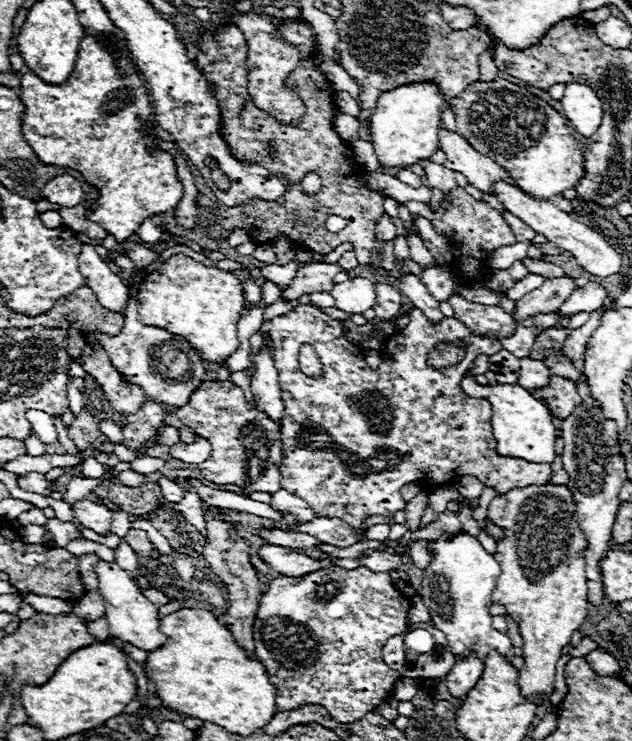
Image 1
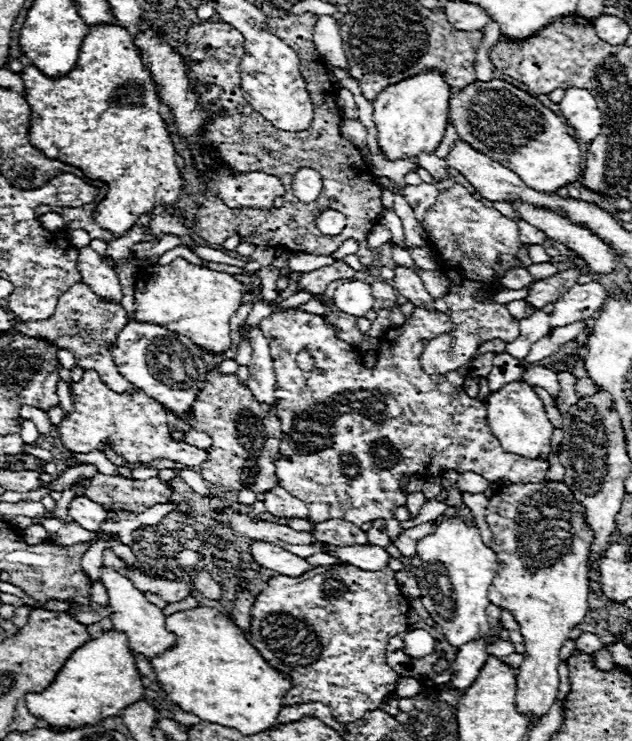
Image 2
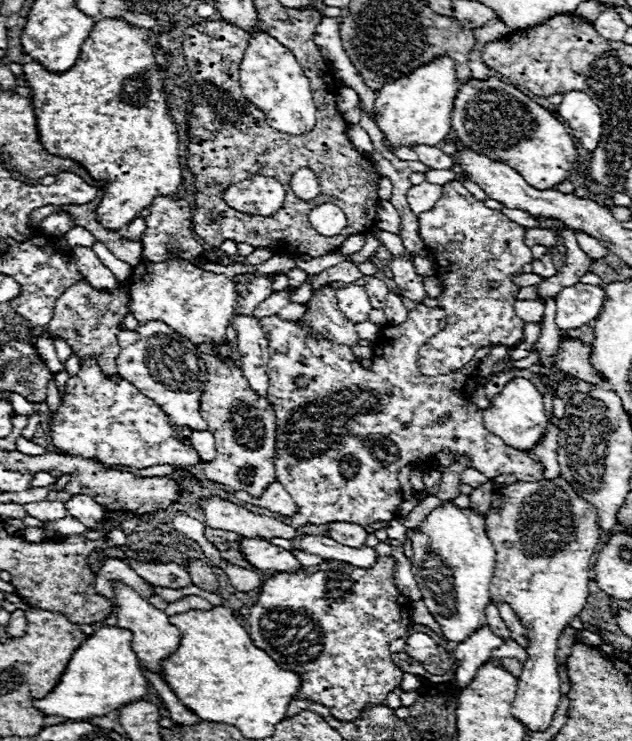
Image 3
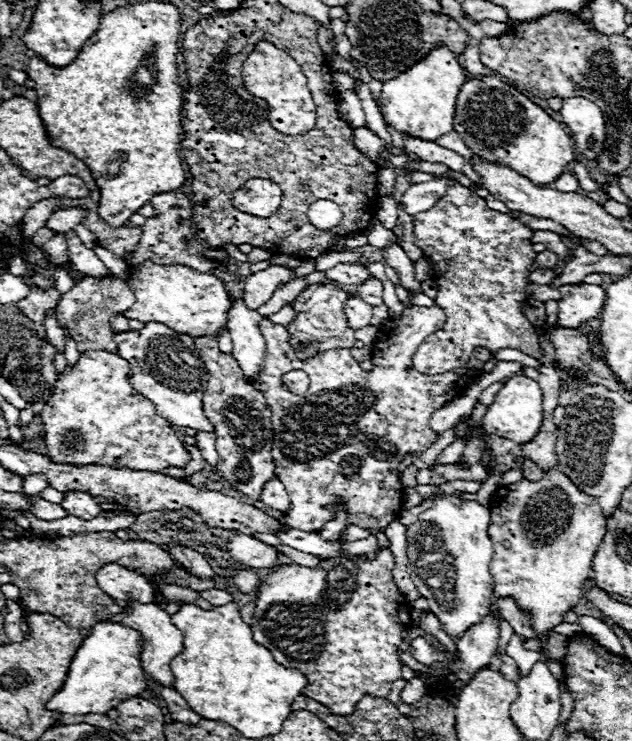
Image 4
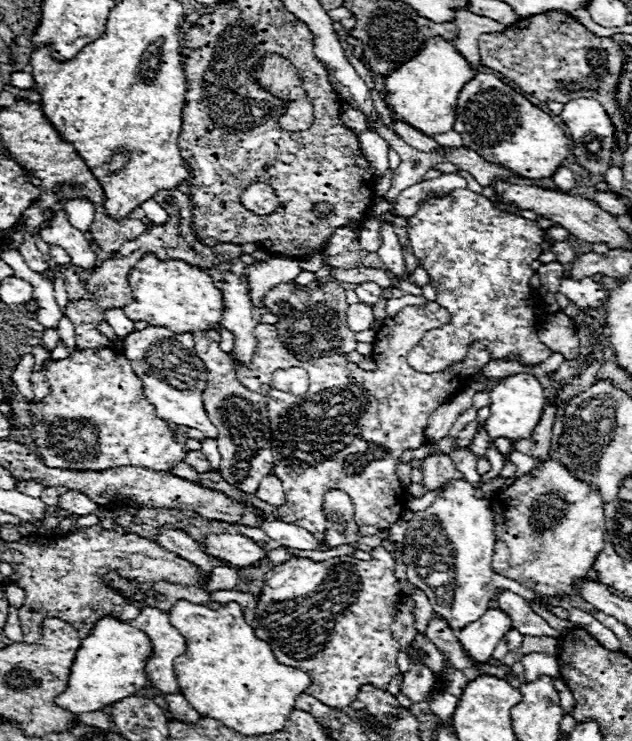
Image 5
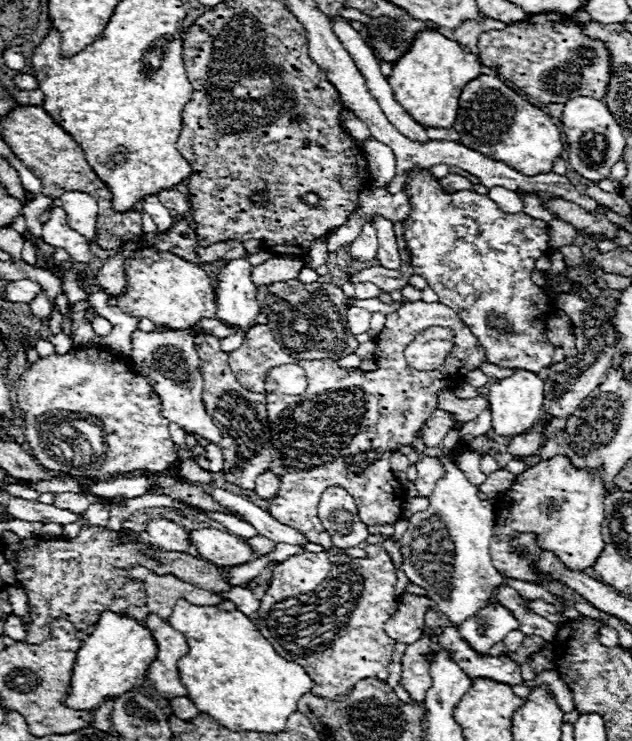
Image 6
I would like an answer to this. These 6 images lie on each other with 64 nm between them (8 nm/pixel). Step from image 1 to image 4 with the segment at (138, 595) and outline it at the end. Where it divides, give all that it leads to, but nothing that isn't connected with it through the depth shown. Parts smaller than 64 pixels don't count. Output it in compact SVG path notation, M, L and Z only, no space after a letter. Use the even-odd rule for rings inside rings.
M130 600L130 616L126 616L120 624L128 624L130 628L134 628L142 634L144 650L142 650L140 660L142 660L144 672L156 684L166 686L166 688L174 688L174 676L170 672L170 660L182 652L184 638L182 638L182 632L170 622L170 614L156 604L140 604L138 600Z

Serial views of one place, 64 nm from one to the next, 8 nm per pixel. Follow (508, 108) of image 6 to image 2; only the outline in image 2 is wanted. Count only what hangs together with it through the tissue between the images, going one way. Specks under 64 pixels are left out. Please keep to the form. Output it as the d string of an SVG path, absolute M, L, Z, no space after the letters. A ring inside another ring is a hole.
M492 78L490 82L474 82L468 84L468 88L456 92L450 98L450 122L456 128L460 140L472 144L472 148L478 152L492 156L492 160L500 160L500 164L512 168L524 180L524 184L536 192L556 192L560 186L574 182L580 174L582 150L578 142L568 134L568 126L536 98L504 80Z

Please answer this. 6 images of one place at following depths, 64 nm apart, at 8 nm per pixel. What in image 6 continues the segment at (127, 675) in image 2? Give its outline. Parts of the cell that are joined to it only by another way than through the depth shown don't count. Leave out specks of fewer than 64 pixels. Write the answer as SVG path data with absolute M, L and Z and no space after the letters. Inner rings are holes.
M104 610L98 624L92 628L90 636L82 640L82 646L76 654L72 686L64 704L74 710L94 710L104 698L116 698L140 686L146 678L146 668L156 658L156 654L156 640L140 620Z

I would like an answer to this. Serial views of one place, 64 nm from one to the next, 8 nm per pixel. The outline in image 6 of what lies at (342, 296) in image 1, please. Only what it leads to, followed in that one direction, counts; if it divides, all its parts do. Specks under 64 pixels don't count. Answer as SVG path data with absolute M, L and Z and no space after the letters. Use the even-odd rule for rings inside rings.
M352 306L348 308L346 312L346 322L348 322L348 328L354 336L362 334L362 332L368 332L368 326L370 326L370 312L364 310L364 308L358 308L358 306Z

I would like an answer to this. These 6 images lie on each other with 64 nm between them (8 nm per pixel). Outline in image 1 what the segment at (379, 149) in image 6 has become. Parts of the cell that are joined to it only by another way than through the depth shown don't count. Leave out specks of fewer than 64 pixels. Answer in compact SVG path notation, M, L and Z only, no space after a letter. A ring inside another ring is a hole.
M340 110L336 112L334 128L336 128L336 132L338 132L346 142L356 142L356 140L360 140L360 136L358 136L360 122L358 122L356 118L352 118L352 116L340 112Z

